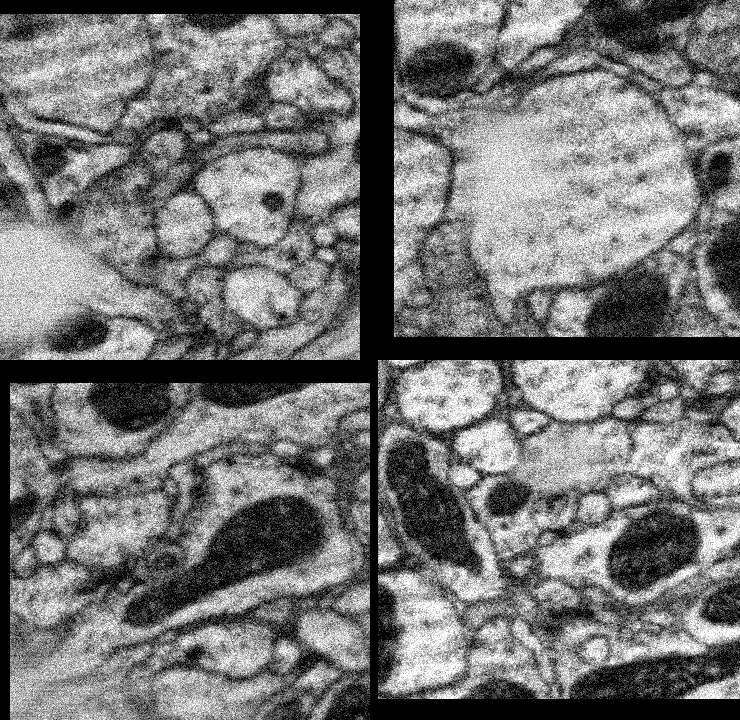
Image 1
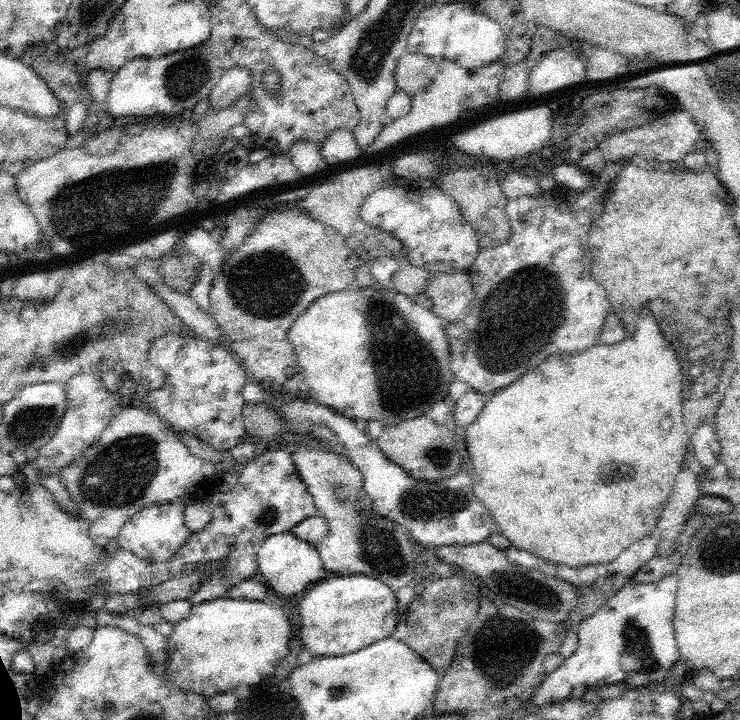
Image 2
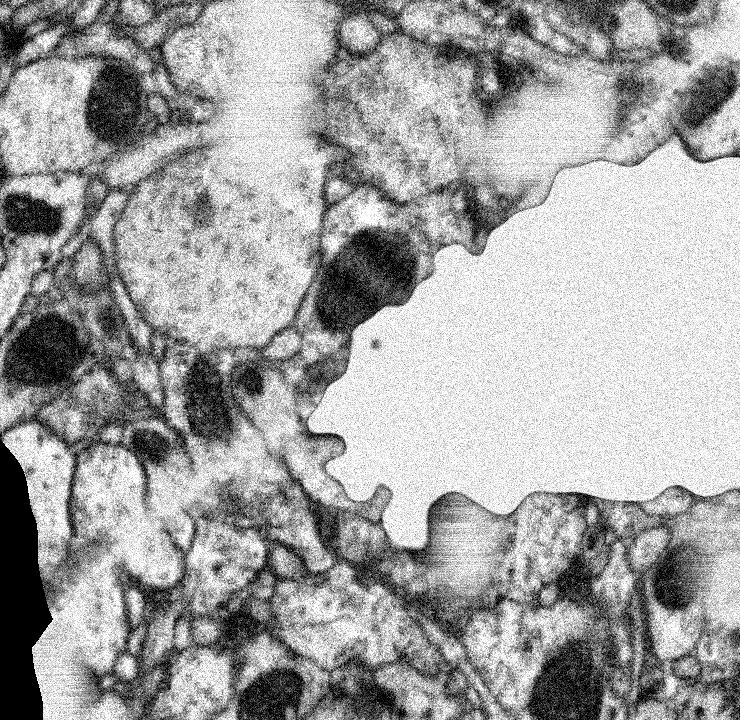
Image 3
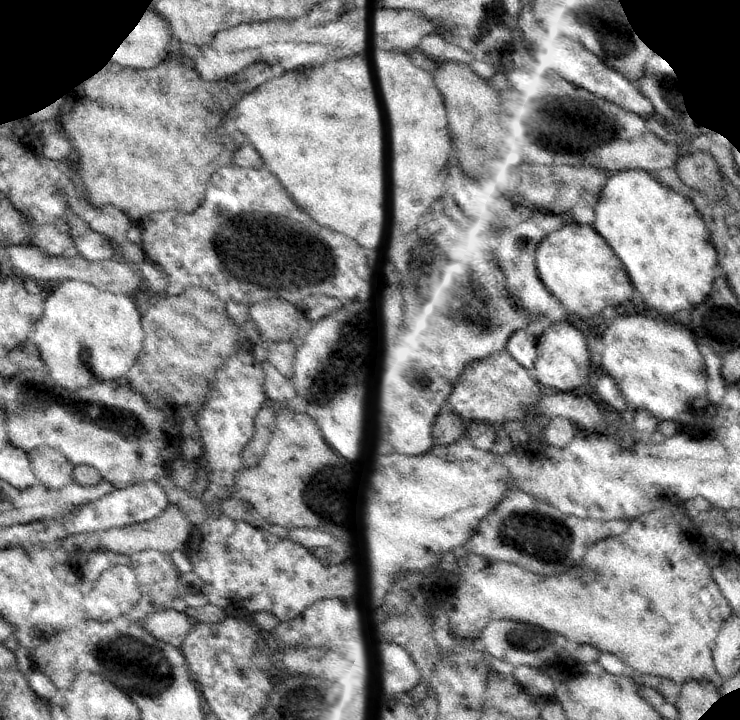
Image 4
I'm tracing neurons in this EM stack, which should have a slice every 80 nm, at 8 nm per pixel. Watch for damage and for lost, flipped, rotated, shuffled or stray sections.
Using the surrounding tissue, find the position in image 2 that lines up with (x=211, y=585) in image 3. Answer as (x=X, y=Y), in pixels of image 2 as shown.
(x=250, y=510)

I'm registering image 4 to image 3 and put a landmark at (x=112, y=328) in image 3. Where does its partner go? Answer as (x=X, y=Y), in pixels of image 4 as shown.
(x=480, y=162)

